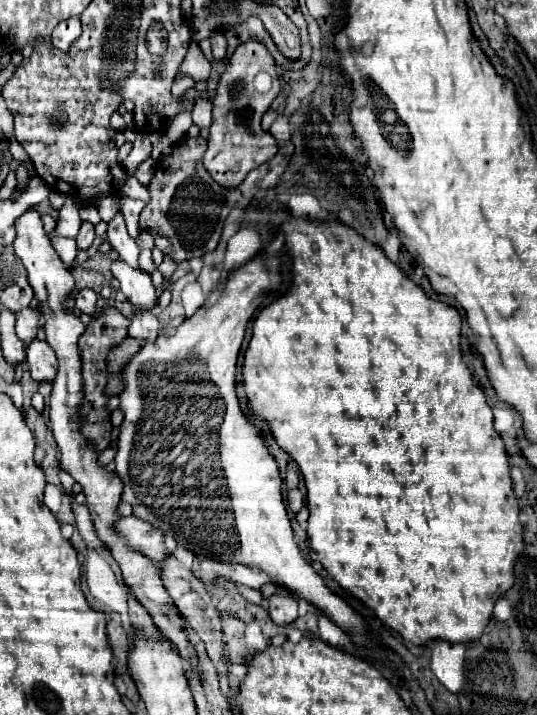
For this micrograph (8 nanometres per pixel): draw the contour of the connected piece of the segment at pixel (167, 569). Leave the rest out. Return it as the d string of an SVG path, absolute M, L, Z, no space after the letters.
M171 557L169 561L159 563L161 567L161 577L165 581L165 587L169 589L167 593L171 595L171 599L175 601L179 613L189 621L191 629L201 637L201 641L205 643L207 655L213 661L219 677L227 677L227 665L225 665L225 649L223 649L223 637L221 637L221 613L217 611L217 607L213 605L209 593L205 591L205 585L201 583L199 577L193 575L193 571L185 569L175 557Z

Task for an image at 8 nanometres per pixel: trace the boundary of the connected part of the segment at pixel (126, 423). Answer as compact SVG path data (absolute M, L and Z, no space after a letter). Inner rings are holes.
M261 257L249 259L245 265L235 267L219 285L213 289L199 311L185 319L183 325L177 327L173 337L167 337L161 331L159 339L153 343L143 343L141 351L129 361L121 379L125 389L121 391L121 409L125 413L121 435L119 435L119 451L115 457L115 471L123 479L123 501L133 505L133 515L145 519L155 525L165 535L171 535L177 545L191 549L195 553L217 555L219 561L225 563L241 563L259 567L269 577L279 577L285 585L297 591L299 597L311 601L319 609L323 609L351 639L357 647L369 655L387 675L397 677L397 667L375 647L371 647L371 637L365 629L365 621L357 615L341 597L331 593L323 585L323 579L311 563L305 561L301 555L295 539L287 509L283 505L281 495L281 477L277 463L269 449L263 443L263 433L255 427L249 419L245 419L237 391L235 391L235 369L237 357L243 343L243 335L247 329L249 319L253 317L255 309L261 303L261 297L281 285L281 269L279 259L269 257L263 265ZM193 365L203 365L209 373L211 381L205 381ZM155 409L163 409L163 413L175 415L153 415Z

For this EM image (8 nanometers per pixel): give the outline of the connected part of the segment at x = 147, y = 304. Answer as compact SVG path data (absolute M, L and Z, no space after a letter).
M115 261L111 265L111 271L113 271L113 277L121 283L121 291L125 293L127 301L133 305L135 313L153 311L159 305L157 291L147 273L133 269L123 261Z

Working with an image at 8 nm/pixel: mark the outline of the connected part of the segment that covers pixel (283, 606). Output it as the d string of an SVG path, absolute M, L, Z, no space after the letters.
M271 595L267 599L267 611L277 625L291 625L299 615L297 615L297 601L289 599L287 595Z

